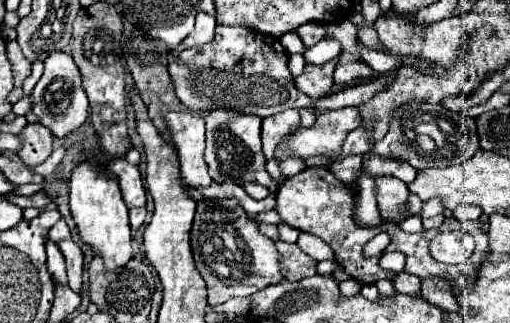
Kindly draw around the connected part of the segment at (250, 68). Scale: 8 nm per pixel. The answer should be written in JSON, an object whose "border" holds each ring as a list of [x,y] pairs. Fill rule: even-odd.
{"border":[[[217,25],[215,39],[201,47],[191,47],[179,53],[179,57],[171,57],[169,75],[173,79],[177,97],[185,107],[203,113],[207,109],[235,109],[241,113],[253,113],[259,117],[267,117],[273,113],[281,113],[289,107],[311,107],[317,111],[331,111],[349,105],[363,105],[373,99],[379,91],[383,91],[401,65],[383,73],[381,77],[367,81],[363,85],[345,87],[341,91],[329,93],[321,99],[311,99],[305,93],[297,91],[293,83],[293,75],[289,73],[289,55],[285,47],[273,35],[261,35],[249,27],[231,27]]]}

